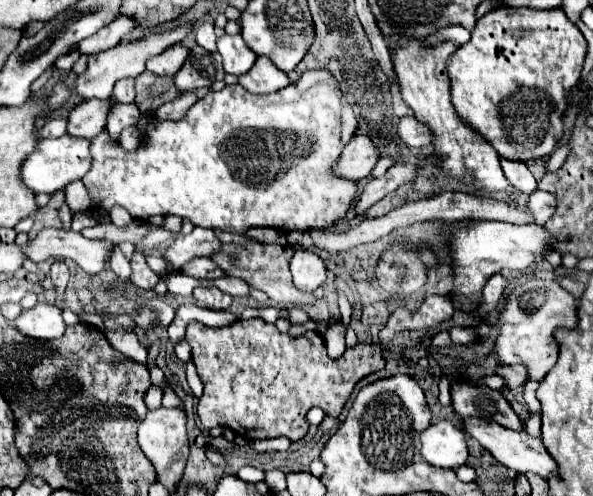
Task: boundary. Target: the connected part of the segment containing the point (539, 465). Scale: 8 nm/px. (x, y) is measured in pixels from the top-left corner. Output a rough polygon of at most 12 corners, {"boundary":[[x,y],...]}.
{"boundary":[[464,418],[500,464],[548,478],[556,466],[540,440],[482,418]]}

